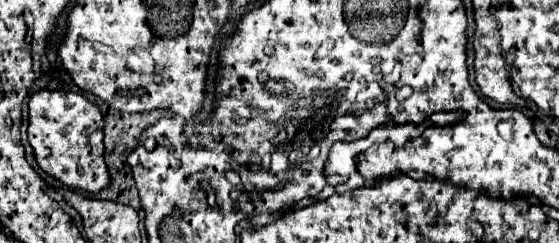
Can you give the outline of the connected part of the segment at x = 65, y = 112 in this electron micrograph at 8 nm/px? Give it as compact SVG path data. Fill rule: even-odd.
M38 91L30 97L30 127L28 141L42 171L60 179L68 187L98 193L108 187L108 167L104 163L102 129L90 133L86 125L86 105L90 101L78 93L68 91Z

